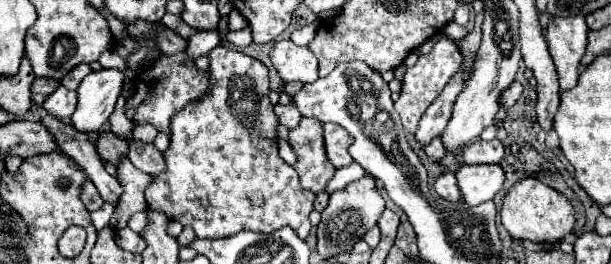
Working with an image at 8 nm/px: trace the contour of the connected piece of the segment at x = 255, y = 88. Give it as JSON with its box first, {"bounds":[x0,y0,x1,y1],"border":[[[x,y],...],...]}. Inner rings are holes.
{"bounds":[145,45,315,239],"border":[[[217,45],[209,51],[209,87],[201,99],[189,101],[181,111],[171,119],[169,149],[165,157],[165,173],[153,175],[145,191],[145,199],[151,207],[165,211],[169,219],[179,221],[195,229],[197,237],[219,239],[229,237],[239,231],[259,231],[273,233],[281,227],[291,227],[301,239],[309,235],[311,223],[309,213],[313,211],[315,193],[299,187],[299,177],[291,165],[287,165],[277,155],[275,145],[275,125],[277,117],[273,105],[267,97],[269,77],[267,67],[239,51],[233,51],[227,45]]]}

